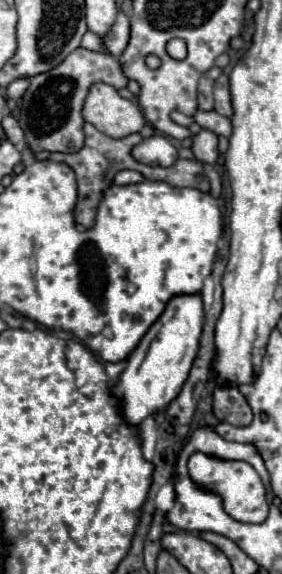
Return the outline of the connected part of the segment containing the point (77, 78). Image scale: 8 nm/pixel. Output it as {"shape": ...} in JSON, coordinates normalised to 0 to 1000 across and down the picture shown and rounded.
{"shape":[[[298,82],[255,89],[206,117],[170,127],[142,127],[106,138],[106,152],[71,176],[71,221],[92,235],[92,249],[113,267],[142,263],[213,263],[213,267],[270,267],[298,256],[298,207],[284,200],[298,169],[326,145],[383,145],[411,155],[454,148],[454,134],[440,134],[440,120],[411,99],[390,92],[340,92]]]}

